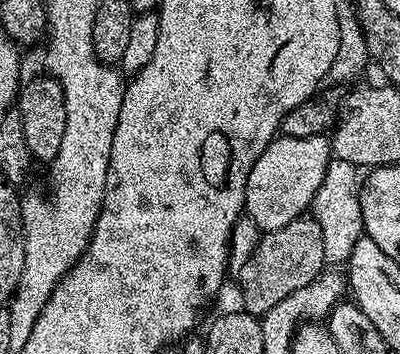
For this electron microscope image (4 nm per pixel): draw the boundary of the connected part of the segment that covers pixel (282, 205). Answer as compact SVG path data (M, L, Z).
M276 136L269 147L261 151L249 171L245 187L246 216L251 217L263 233L277 231L285 227L285 223L293 223L293 219L304 216L312 208L312 201L332 158L331 142L326 136L303 139Z

